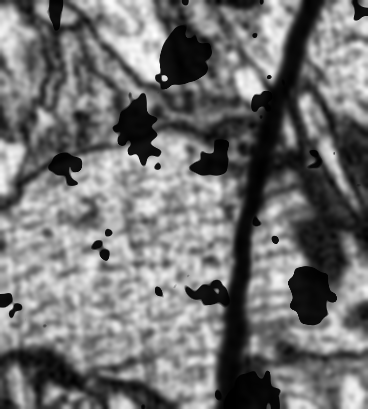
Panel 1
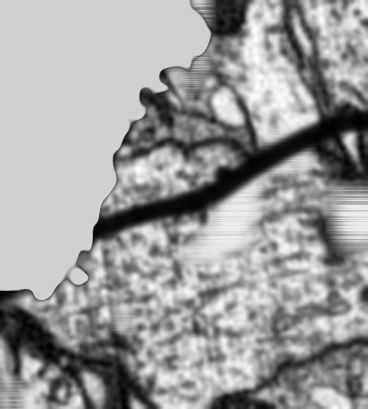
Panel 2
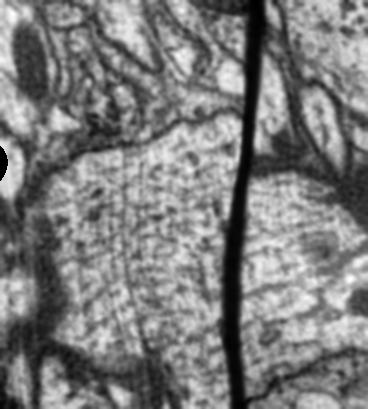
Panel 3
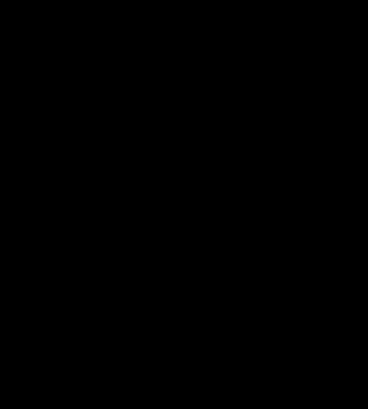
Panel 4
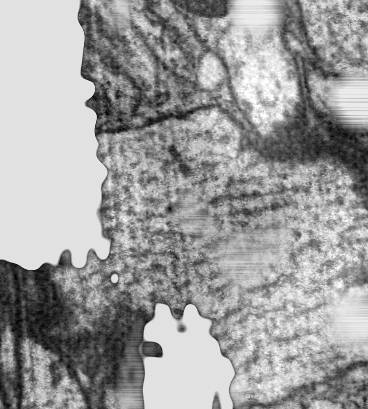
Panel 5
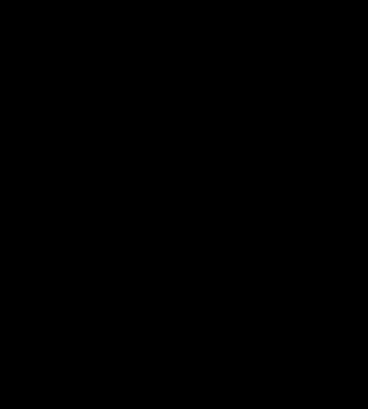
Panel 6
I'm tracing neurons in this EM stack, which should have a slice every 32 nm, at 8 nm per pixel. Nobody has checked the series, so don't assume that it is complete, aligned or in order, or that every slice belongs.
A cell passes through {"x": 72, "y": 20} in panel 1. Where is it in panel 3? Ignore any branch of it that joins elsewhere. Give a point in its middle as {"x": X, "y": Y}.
{"x": 61, "y": 15}

